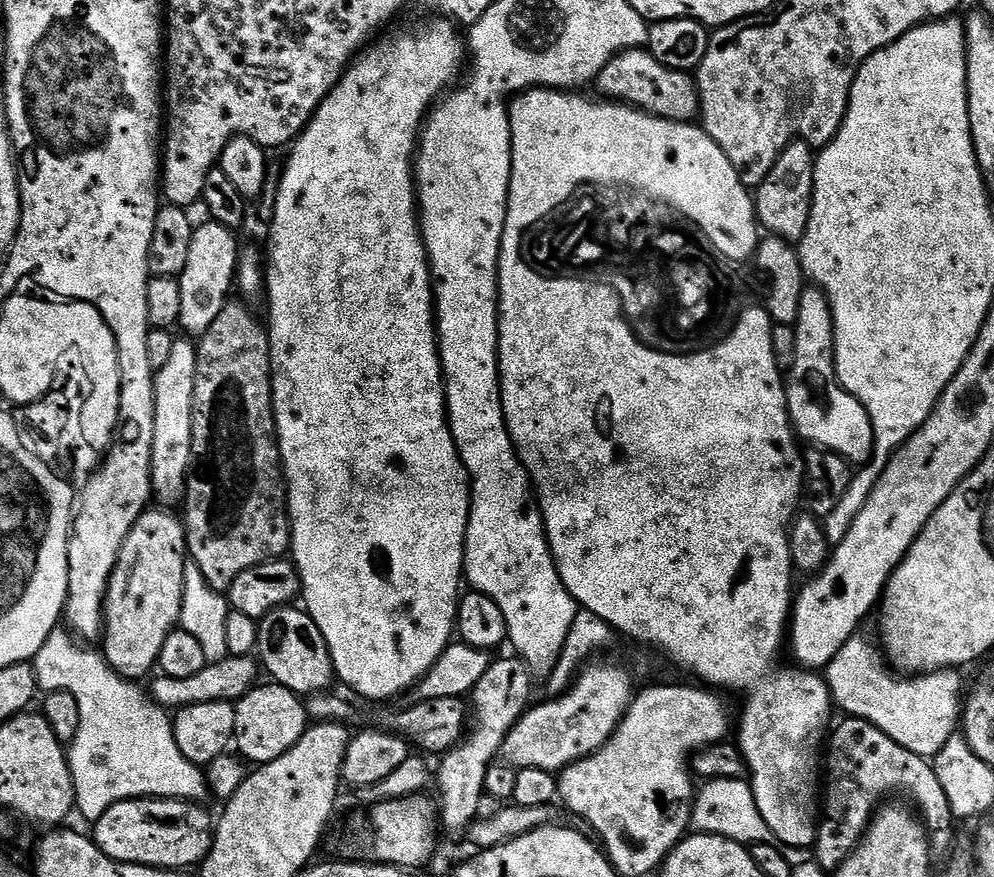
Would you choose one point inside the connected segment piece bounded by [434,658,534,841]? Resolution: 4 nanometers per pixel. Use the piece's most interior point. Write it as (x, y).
(498, 702)

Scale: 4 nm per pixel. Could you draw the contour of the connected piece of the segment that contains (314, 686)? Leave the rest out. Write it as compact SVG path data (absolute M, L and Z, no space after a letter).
M303 607L275 608L269 616L259 621L259 626L256 643L258 660L263 671L269 672L272 675L269 677L275 683L289 688L301 698L327 692L333 687L331 684L336 680L336 671L326 646L326 638L322 638L322 630L318 630L314 618L310 618Z

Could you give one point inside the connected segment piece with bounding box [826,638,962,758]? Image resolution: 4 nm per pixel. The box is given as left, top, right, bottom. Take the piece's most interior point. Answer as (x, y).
(921, 712)

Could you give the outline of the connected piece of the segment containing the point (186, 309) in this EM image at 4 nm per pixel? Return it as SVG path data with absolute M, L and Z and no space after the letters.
M207 222L195 229L190 242L190 255L186 257L186 270L178 277L182 290L182 314L179 327L185 328L192 338L203 336L210 326L214 326L214 318L222 314L228 296L234 292L236 279L236 261L242 251L236 245L237 233L233 229L215 222Z

